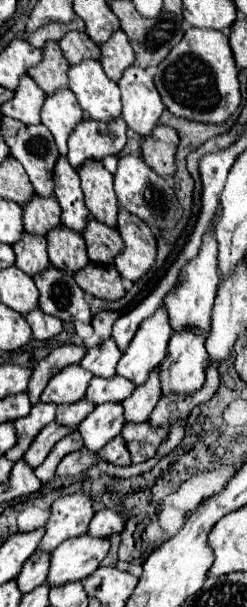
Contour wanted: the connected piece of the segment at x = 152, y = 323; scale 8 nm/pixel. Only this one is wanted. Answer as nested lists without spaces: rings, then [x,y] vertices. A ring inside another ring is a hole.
[[[163,306],[159,312],[143,320],[143,324],[139,324],[139,332],[135,332],[129,348],[119,360],[117,372],[141,386],[149,372],[163,362],[163,356],[167,356],[167,342],[171,334],[173,332],[167,324],[167,310]]]

